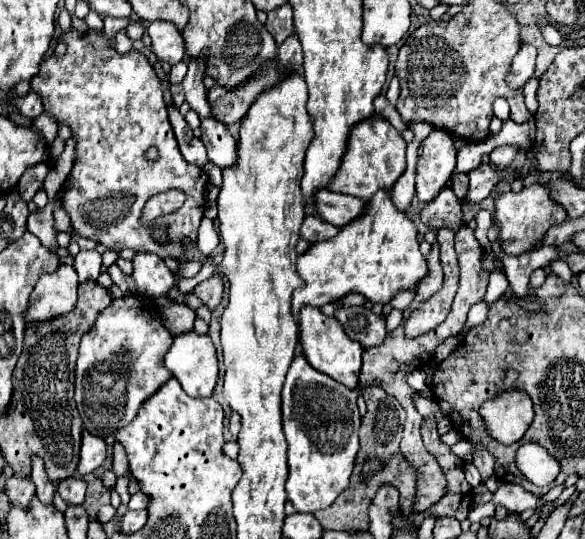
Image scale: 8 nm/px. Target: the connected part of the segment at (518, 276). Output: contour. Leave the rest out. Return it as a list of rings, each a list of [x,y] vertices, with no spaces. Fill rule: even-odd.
[[[548,245],[548,247],[530,249],[526,253],[522,253],[520,257],[516,257],[516,255],[500,255],[502,265],[504,265],[504,273],[506,273],[508,281],[510,281],[510,287],[512,287],[516,297],[528,295],[528,291],[526,291],[528,289],[528,277],[530,277],[530,273],[534,269],[546,267],[544,257],[546,257],[546,265],[548,265],[552,259],[560,257],[560,249]],[[542,249],[546,249],[546,251],[542,251]]]

